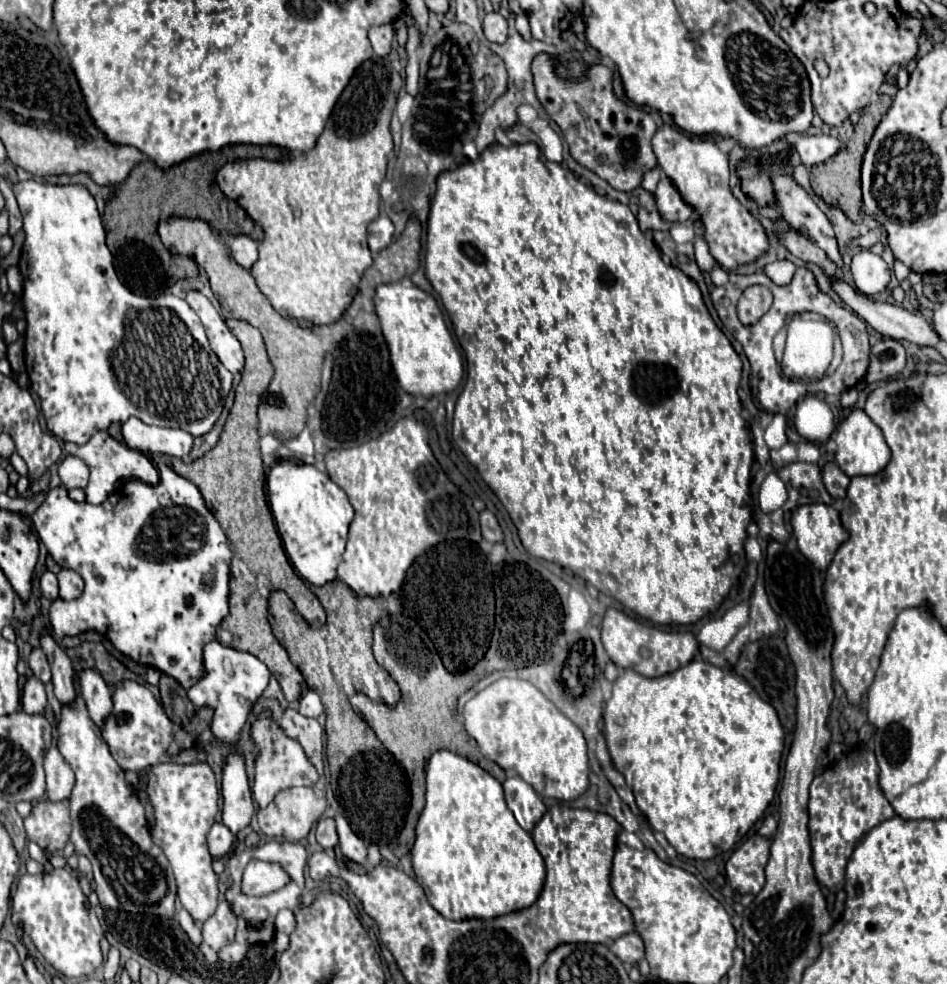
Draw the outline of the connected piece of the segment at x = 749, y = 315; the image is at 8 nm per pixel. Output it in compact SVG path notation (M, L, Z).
M759 285L759 288L747 288L737 303L737 315L743 326L755 324L771 306L773 294L768 287Z

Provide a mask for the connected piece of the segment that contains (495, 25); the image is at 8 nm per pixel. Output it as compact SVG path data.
M491 12L483 20L483 32L489 42L503 44L507 40L507 20L499 12Z

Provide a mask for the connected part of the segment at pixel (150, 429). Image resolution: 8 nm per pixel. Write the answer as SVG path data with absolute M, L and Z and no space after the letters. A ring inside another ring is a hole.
M129 418L123 424L123 438L129 448L141 452L159 452L177 458L187 458L193 446L193 436L181 428L159 428L141 422L139 418Z

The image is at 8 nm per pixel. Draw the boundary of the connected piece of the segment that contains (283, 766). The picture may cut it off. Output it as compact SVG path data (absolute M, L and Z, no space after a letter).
M263 712L261 718L253 724L251 728L253 740L259 746L259 756L257 756L257 768L255 768L255 784L253 784L253 794L257 794L257 804L259 808L267 806L275 794L283 788L289 786L311 786L317 782L317 770L313 764L307 760L303 748L299 742L287 738L283 730L271 720L269 712Z

